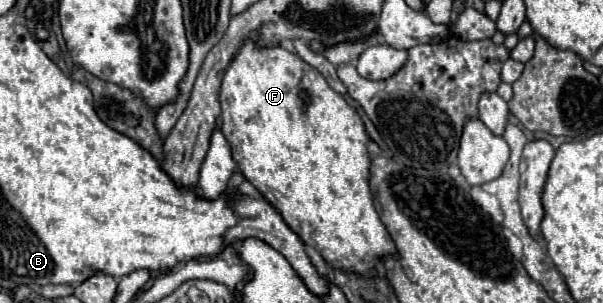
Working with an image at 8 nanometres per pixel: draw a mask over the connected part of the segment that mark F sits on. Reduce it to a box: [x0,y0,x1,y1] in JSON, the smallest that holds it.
[219,40,397,274]

